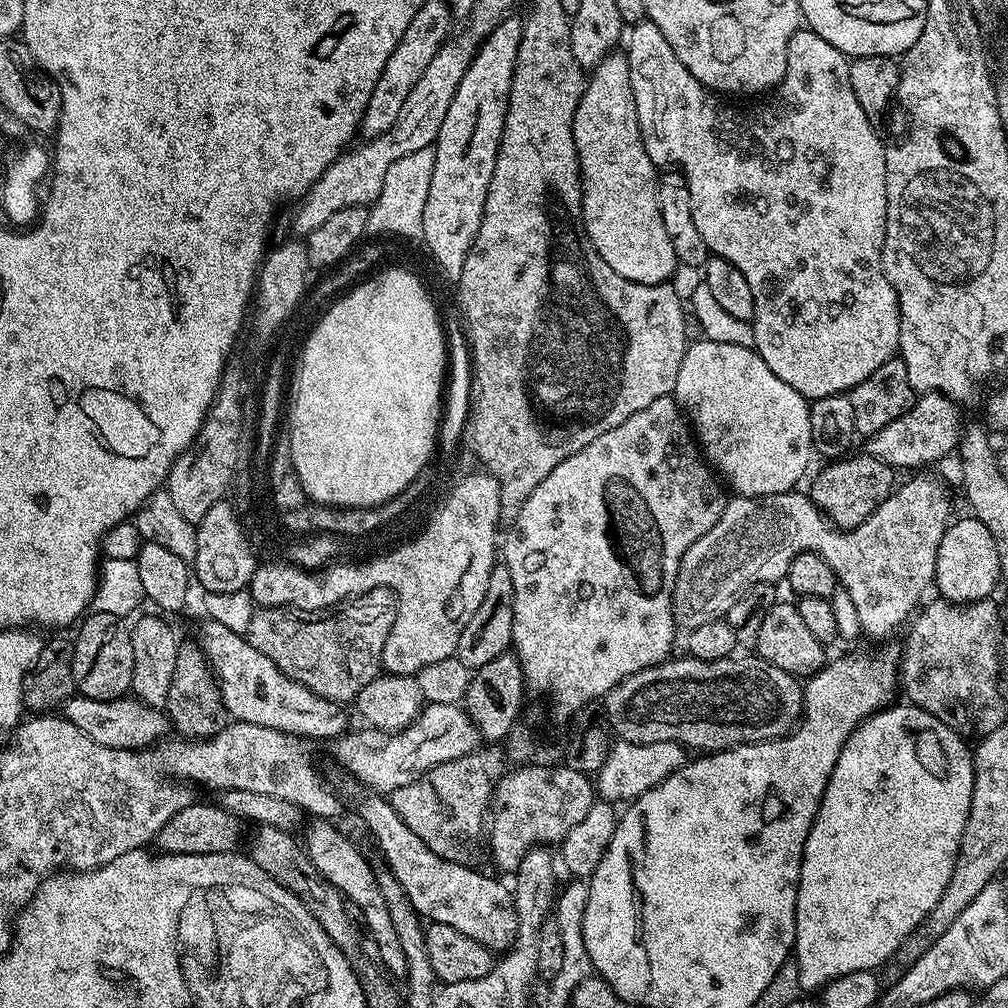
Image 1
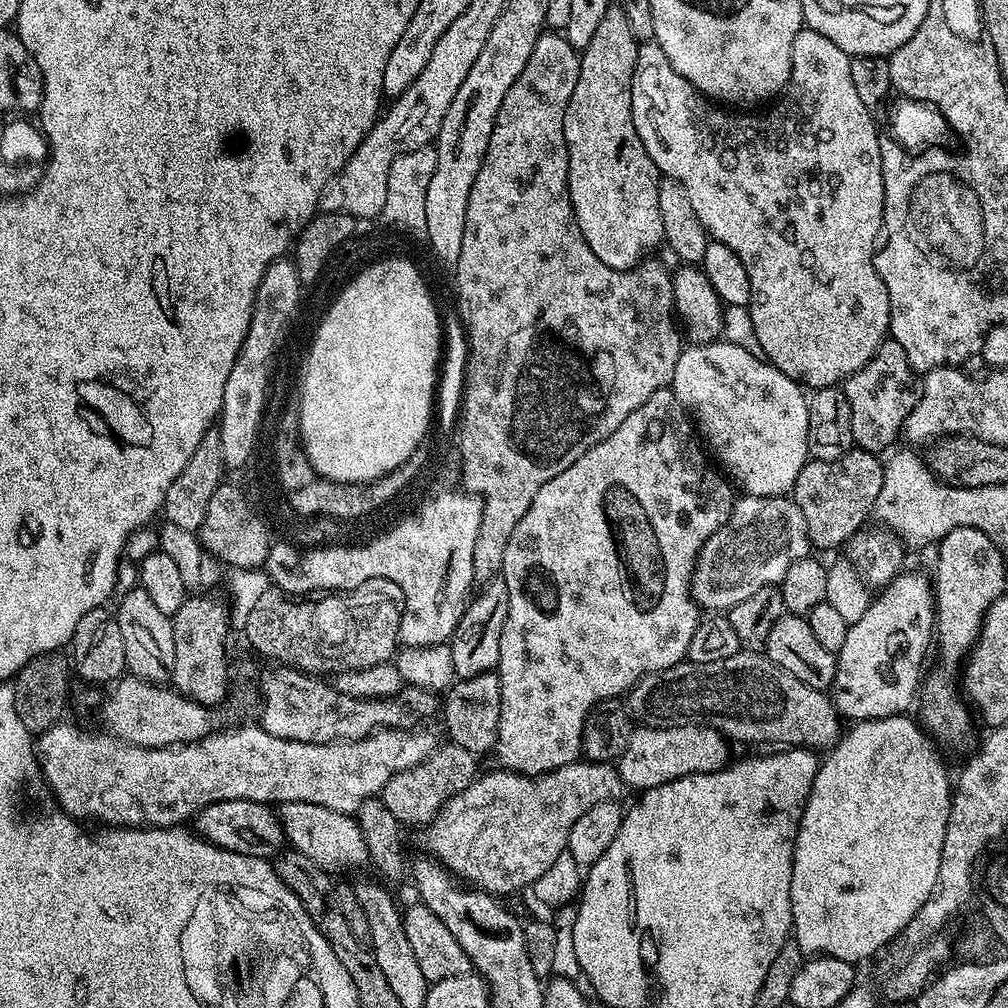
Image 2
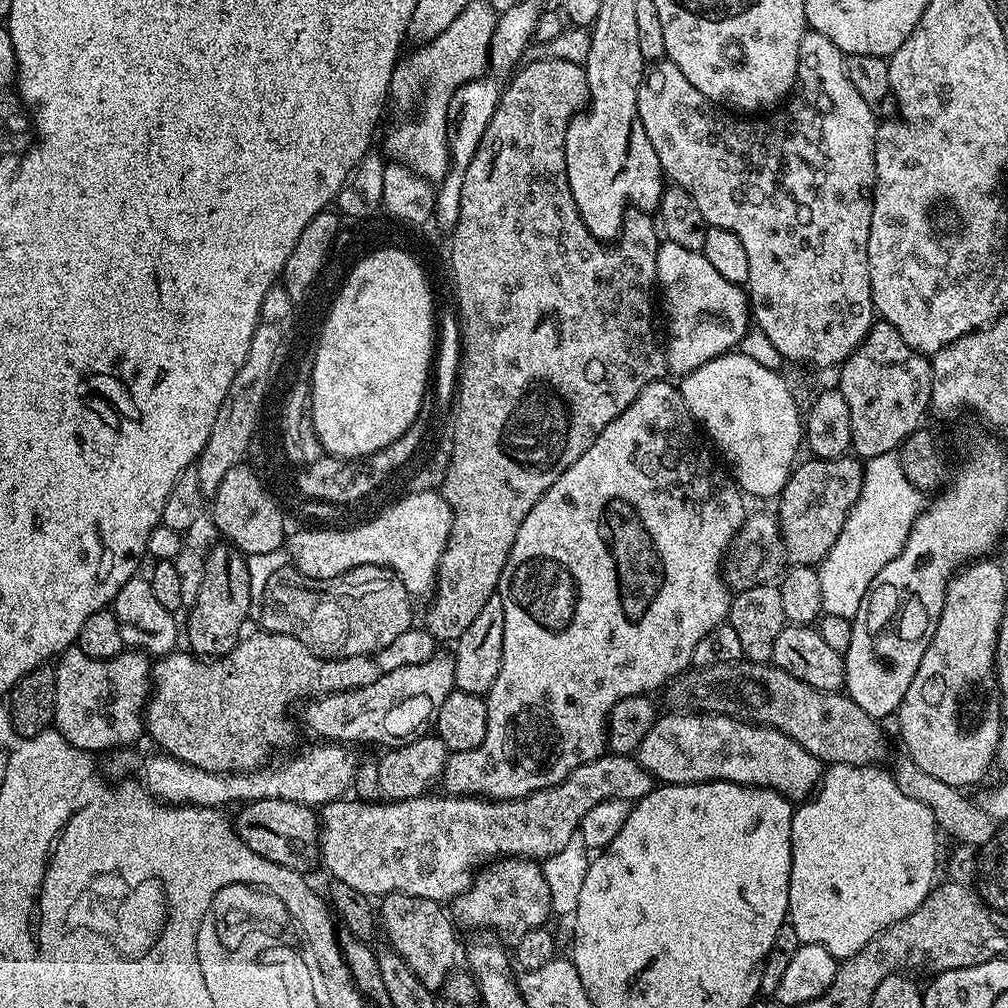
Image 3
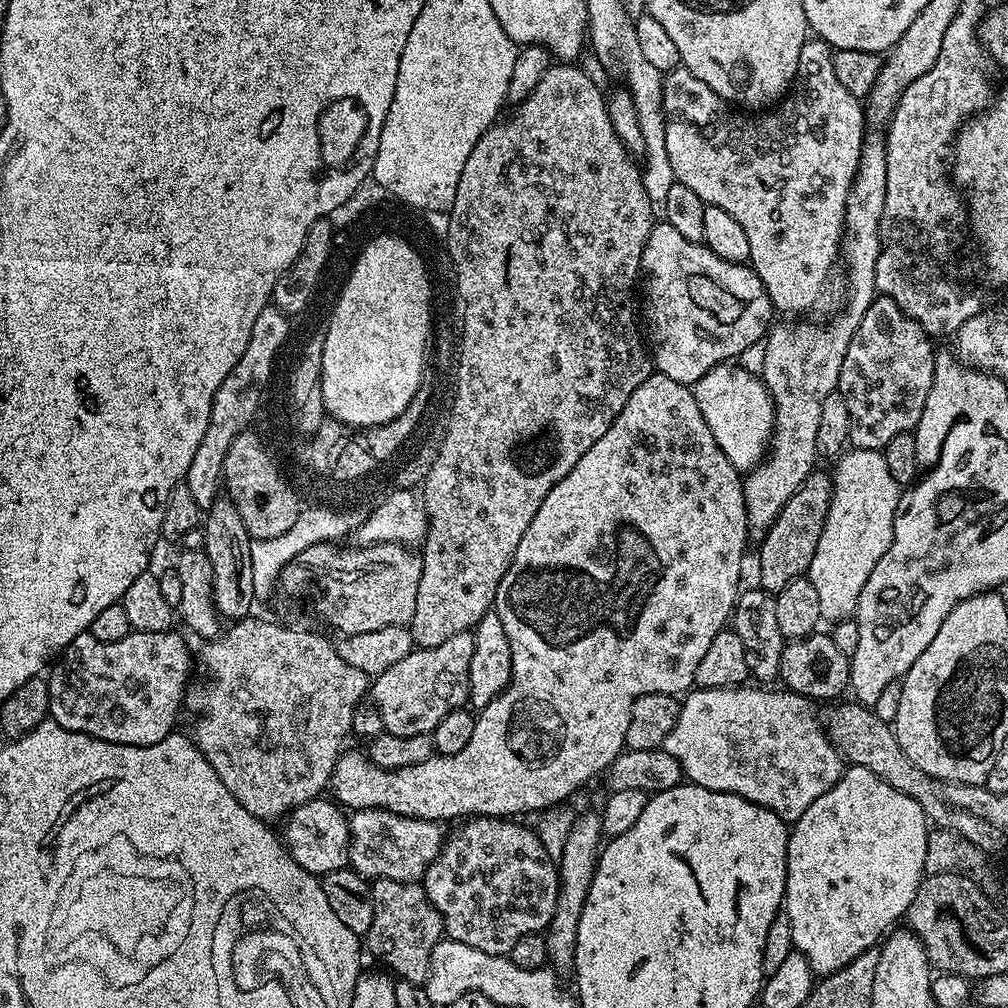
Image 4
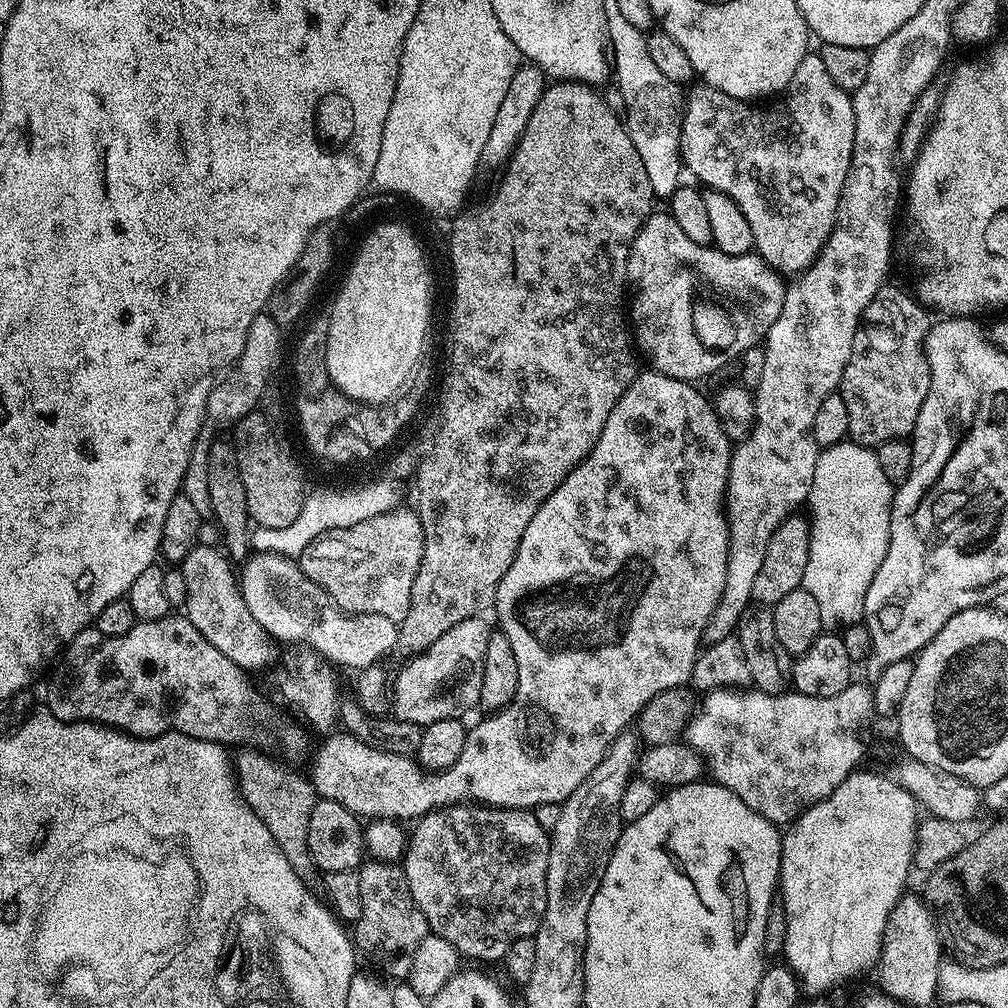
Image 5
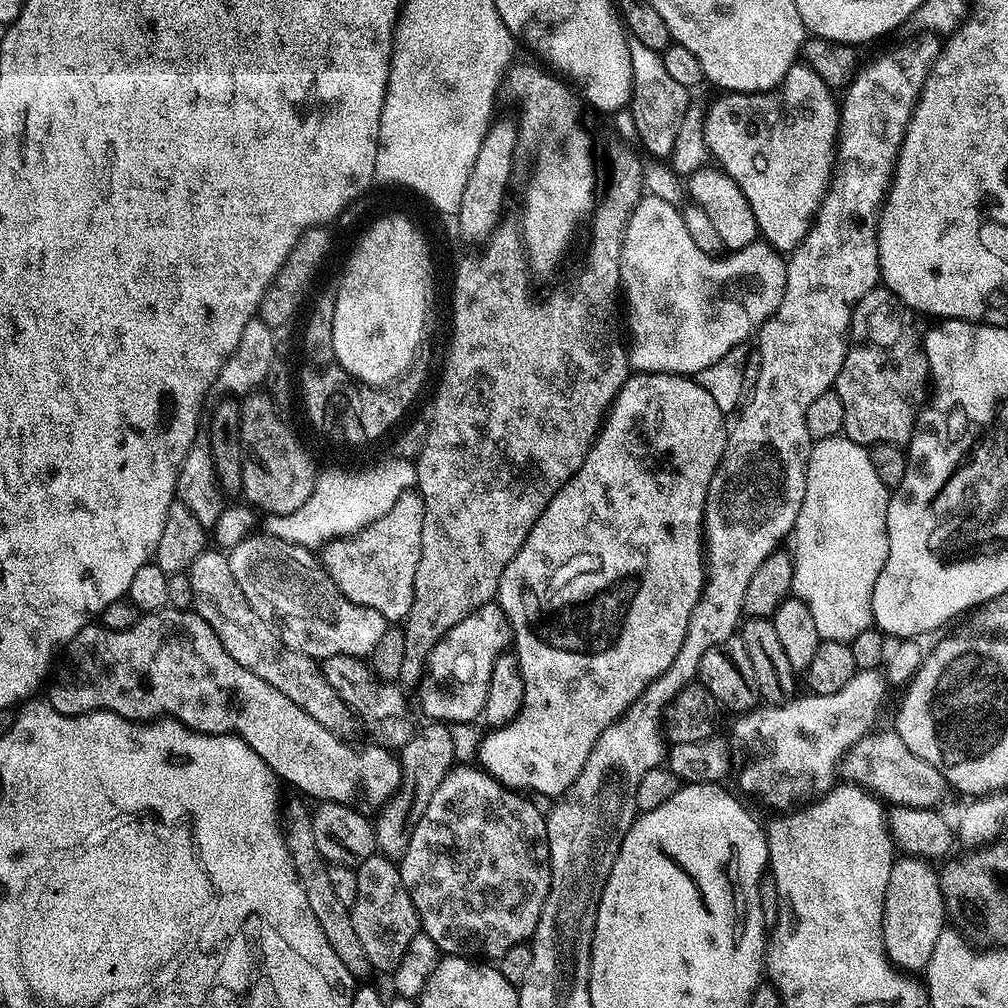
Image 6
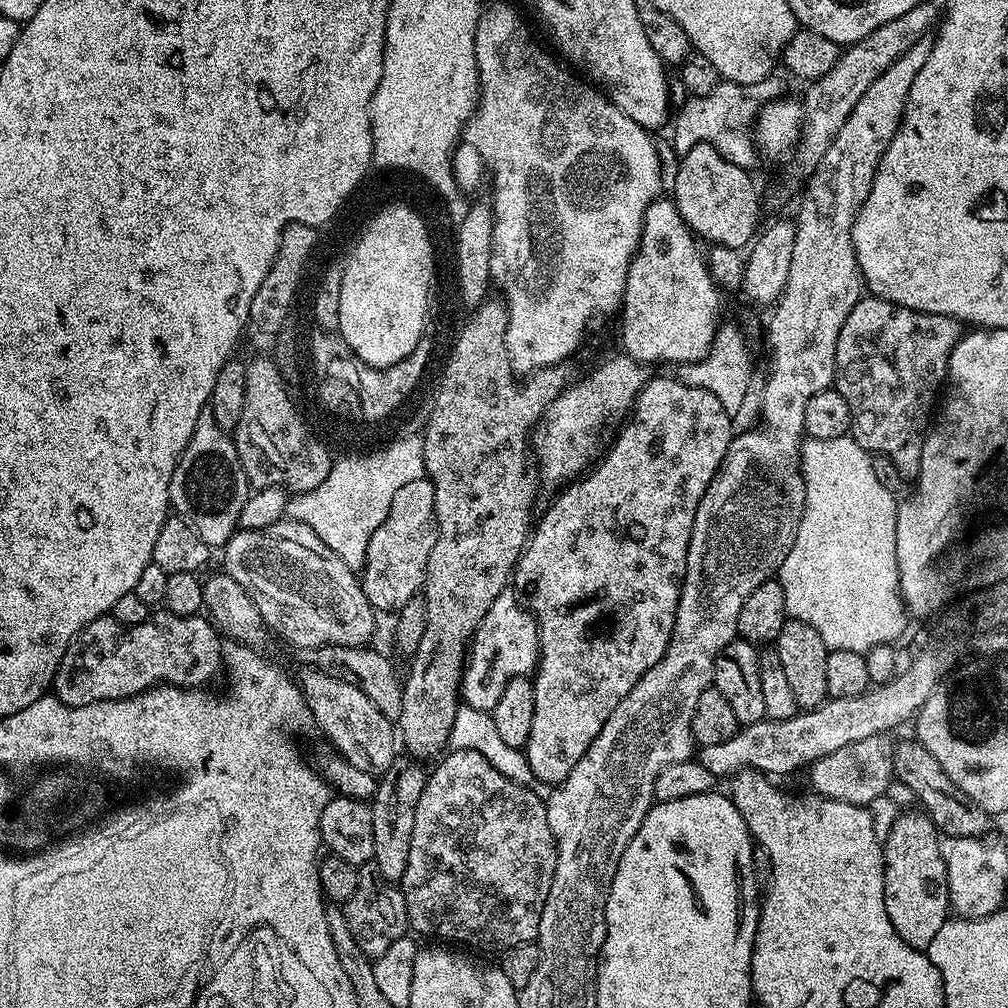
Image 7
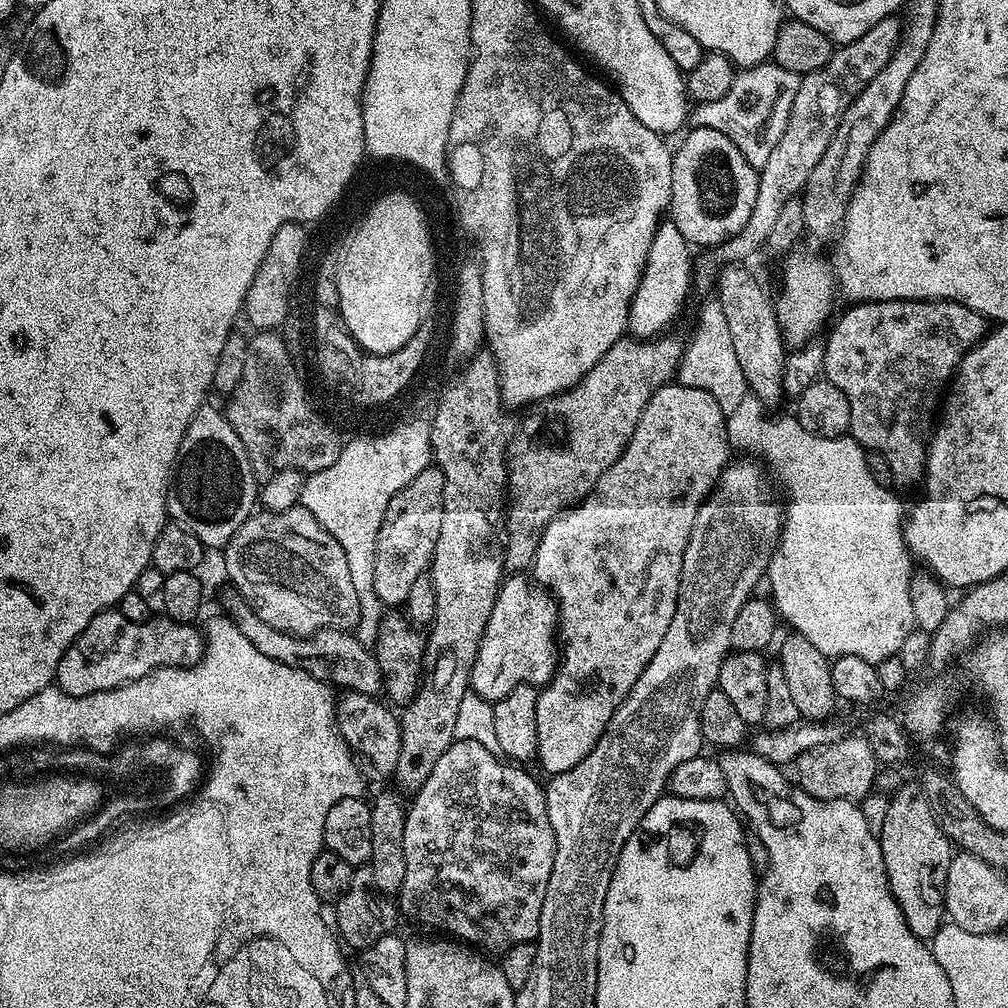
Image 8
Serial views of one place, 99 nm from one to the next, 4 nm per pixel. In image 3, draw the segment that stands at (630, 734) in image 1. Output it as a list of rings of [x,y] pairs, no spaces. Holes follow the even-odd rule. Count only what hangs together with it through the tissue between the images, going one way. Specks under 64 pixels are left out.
[[[737,660],[734,664],[719,664],[709,668],[693,667],[676,677],[667,685],[668,700],[673,709],[689,712],[714,712],[717,716],[733,716],[735,720],[743,720],[754,724],[766,724],[776,728],[782,734],[794,738],[798,746],[810,750],[821,762],[821,765],[833,764],[875,764],[884,762],[888,756],[888,740],[880,729],[881,721],[877,717],[866,714],[858,702],[854,702],[843,691],[823,692],[814,686],[806,686],[806,682],[798,682],[794,674],[786,674],[786,670],[769,662],[759,664],[753,660]]]

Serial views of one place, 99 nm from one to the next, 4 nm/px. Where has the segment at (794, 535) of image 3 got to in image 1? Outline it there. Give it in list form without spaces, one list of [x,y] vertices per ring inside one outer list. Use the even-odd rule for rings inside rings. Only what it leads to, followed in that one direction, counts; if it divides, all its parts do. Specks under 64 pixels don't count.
[[[861,454],[861,456],[849,455],[847,458],[836,458],[828,464],[812,480],[810,495],[812,501],[829,516],[839,528],[853,528],[874,510],[878,510],[880,503],[892,495],[897,487],[897,473],[886,462],[882,462],[877,456]]]

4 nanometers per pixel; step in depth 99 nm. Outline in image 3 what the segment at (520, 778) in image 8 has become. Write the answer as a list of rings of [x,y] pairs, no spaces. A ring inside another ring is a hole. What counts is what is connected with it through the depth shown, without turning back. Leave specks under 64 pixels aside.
[[[500,858],[481,867],[472,885],[451,901],[450,915],[457,925],[493,928],[501,932],[496,933],[501,937],[515,938],[526,934],[526,930],[545,927],[553,910],[543,867],[537,861],[523,858]]]

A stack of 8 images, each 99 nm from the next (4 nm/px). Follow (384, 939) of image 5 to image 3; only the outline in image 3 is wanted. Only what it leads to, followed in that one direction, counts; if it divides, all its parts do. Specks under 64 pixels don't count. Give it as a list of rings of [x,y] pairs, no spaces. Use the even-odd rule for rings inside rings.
[[[392,892],[379,901],[378,920],[382,932],[388,935],[387,943],[410,966],[410,970],[414,970],[418,982],[433,990],[441,989],[457,967],[457,929],[445,905],[441,901],[418,898],[414,894]]]

